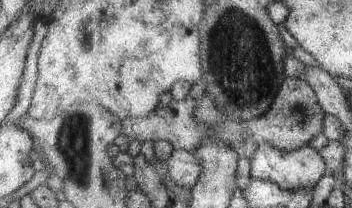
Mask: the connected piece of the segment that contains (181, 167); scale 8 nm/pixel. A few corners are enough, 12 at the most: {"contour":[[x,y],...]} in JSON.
{"contour":[[175,150],[169,179],[193,191],[204,171],[197,153]]}

